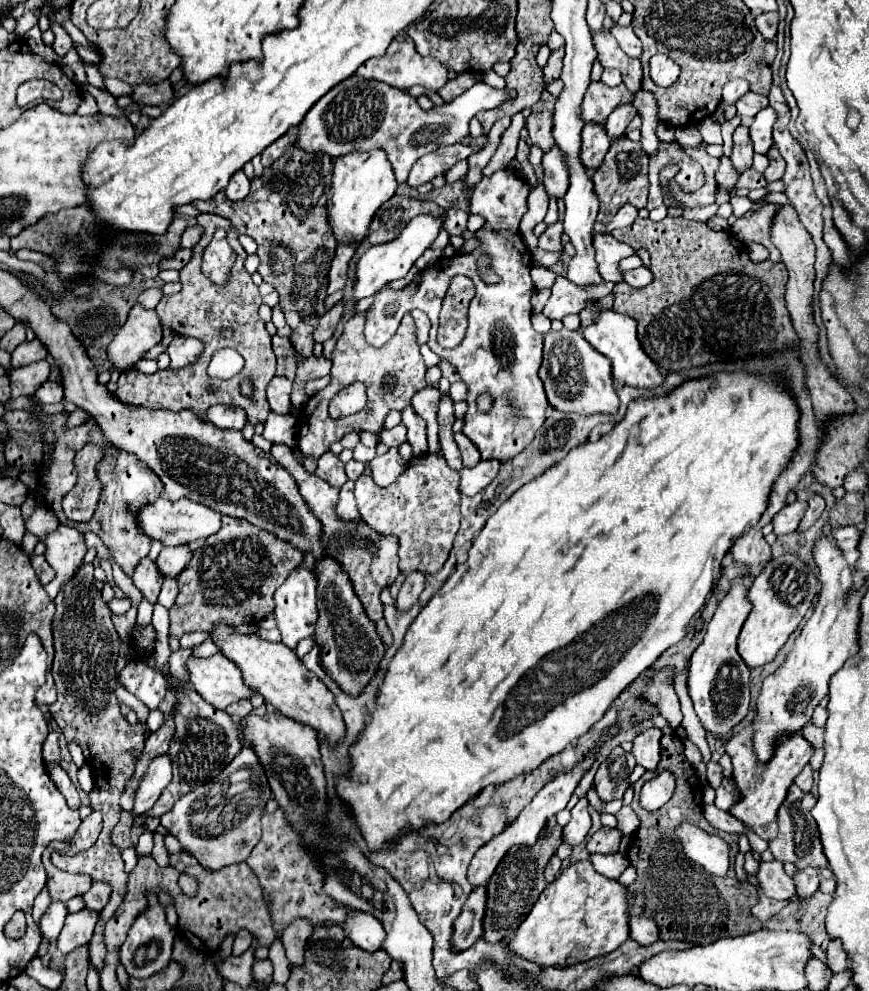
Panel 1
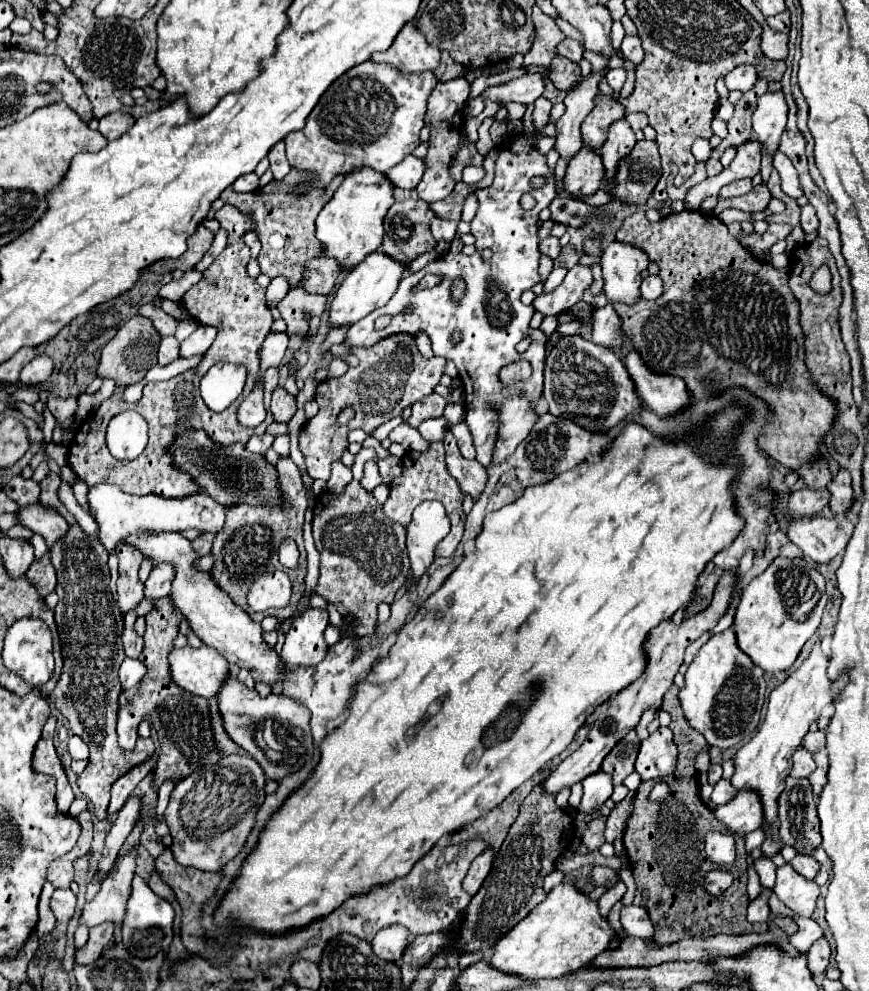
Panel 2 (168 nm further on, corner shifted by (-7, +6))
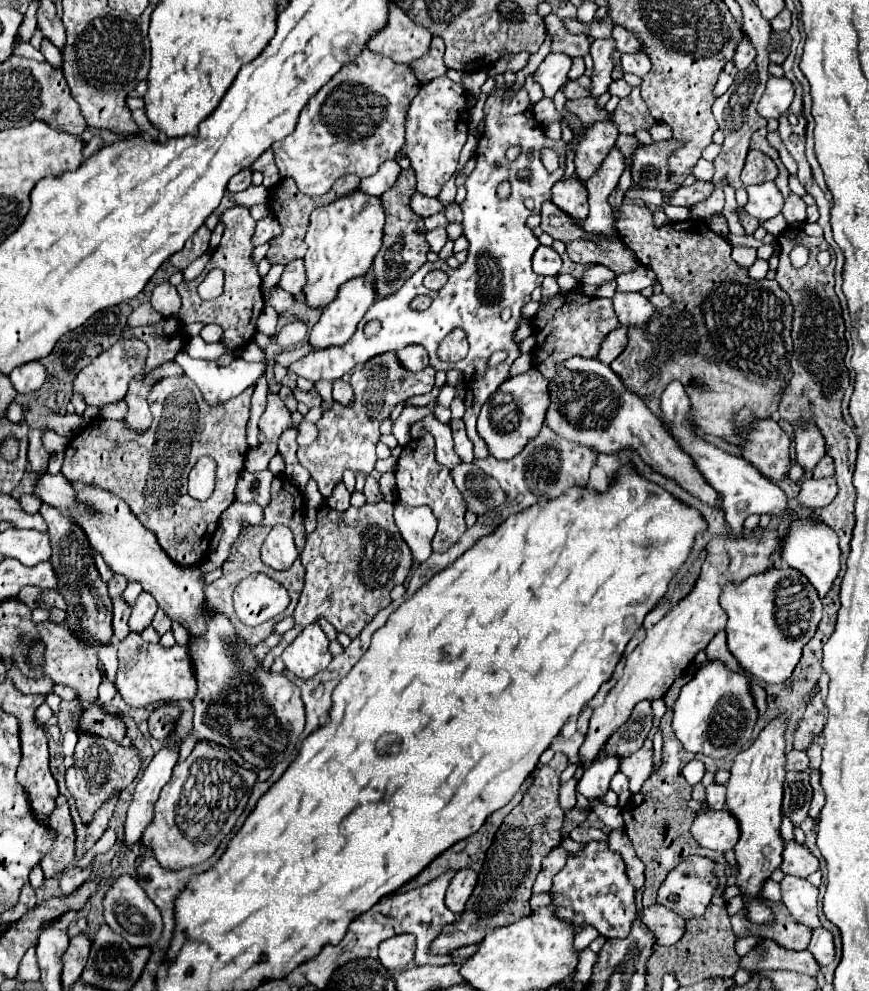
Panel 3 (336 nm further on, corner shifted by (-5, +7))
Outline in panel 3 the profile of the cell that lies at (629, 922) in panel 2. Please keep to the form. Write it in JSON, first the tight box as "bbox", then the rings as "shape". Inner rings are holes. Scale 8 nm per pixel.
{"bbox":[550,841,638,939],"shape":[[[590,841],[584,845],[582,851],[568,855],[566,865],[552,879],[550,895],[552,895],[552,905],[556,907],[554,917],[558,917],[566,923],[572,923],[576,933],[580,933],[584,925],[592,925],[606,939],[622,939],[630,933],[630,925],[638,917],[638,909],[634,903],[634,887],[630,885],[630,881],[626,877],[624,861],[622,861],[620,853],[610,851],[608,841]]]}

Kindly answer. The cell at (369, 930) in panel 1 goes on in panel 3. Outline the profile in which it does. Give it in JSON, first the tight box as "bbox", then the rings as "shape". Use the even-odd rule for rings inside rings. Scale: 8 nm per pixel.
{"bbox":[378,935,414,969],"shape":[[[402,935],[402,937],[390,937],[390,941],[382,941],[380,945],[380,953],[378,959],[380,963],[388,969],[404,969],[412,963],[414,959],[414,937],[410,935]]]}

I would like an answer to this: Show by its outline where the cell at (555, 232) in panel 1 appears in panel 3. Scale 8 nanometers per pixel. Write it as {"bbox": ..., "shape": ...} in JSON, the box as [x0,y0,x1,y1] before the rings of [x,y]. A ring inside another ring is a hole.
{"bbox":[532,245,562,277],"shape":[[[540,245],[532,257],[532,269],[534,273],[542,275],[542,277],[548,277],[548,275],[558,275],[560,273],[560,267],[562,267],[562,259],[560,255],[552,249],[552,247],[544,247]]]}

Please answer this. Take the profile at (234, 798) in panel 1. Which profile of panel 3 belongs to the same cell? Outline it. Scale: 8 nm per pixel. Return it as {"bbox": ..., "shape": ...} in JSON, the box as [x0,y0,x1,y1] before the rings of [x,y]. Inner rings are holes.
{"bbox":[140,745,256,871],"shape":[[[196,745],[190,757],[186,757],[174,767],[172,779],[164,785],[158,801],[154,803],[154,819],[144,829],[140,839],[142,845],[154,851],[154,859],[160,863],[160,867],[168,871],[180,871],[184,867],[194,867],[196,863],[210,859],[218,849],[218,843],[232,831],[236,819],[242,815],[250,797],[250,789],[256,783],[256,773],[236,765],[228,755],[220,753],[220,757],[214,759],[202,759],[202,755],[202,745]]]}

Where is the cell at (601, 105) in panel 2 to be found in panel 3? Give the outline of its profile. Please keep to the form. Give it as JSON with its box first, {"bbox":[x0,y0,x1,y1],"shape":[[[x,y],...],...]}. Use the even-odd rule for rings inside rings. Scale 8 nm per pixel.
{"bbox":[574,121,618,183],"shape":[[[598,121],[588,129],[584,139],[580,141],[580,147],[578,147],[578,153],[574,159],[576,177],[580,181],[586,183],[600,169],[600,165],[608,157],[610,149],[614,147],[616,137],[618,137],[616,123]]]}

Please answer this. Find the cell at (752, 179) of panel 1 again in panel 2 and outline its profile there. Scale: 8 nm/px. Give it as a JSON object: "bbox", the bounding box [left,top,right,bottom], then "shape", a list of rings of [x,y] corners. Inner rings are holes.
{"bbox":[718,178,754,198],"shape":[[[752,178],[748,180],[740,180],[740,182],[732,182],[732,184],[728,184],[728,186],[724,186],[722,190],[720,190],[720,194],[718,196],[726,196],[726,198],[732,198],[732,196],[742,196],[742,194],[748,194],[750,190],[752,190],[754,186],[752,186]]]}

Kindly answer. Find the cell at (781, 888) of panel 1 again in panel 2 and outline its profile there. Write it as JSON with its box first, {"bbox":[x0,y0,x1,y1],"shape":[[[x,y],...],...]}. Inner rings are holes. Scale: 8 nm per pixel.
{"bbox":[772,864,820,916],"shape":[[[784,864],[776,870],[776,886],[772,890],[780,902],[784,902],[800,916],[810,916],[816,898],[820,896],[818,884],[800,876],[790,864]]]}

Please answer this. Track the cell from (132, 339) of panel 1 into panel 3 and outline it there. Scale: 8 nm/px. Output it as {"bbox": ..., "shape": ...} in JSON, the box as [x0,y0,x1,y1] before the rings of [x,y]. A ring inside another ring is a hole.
{"bbox":[72,341,146,407],"shape":[[[140,341],[114,343],[106,353],[98,355],[90,365],[86,365],[76,375],[76,379],[72,383],[72,393],[82,395],[84,403],[92,405],[92,407],[104,407],[104,405],[122,401],[122,397],[126,395],[128,381],[132,381],[132,377],[142,371],[142,349],[146,349],[146,345],[142,345]]]}

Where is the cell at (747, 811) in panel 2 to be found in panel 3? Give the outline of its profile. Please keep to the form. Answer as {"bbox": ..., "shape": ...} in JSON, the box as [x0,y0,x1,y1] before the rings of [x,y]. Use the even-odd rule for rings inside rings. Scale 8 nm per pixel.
{"bbox":[690,809,738,853],"shape":[[[726,809],[716,813],[706,811],[696,815],[690,833],[700,847],[726,853],[738,841],[738,821],[734,821],[734,817],[726,813]]]}

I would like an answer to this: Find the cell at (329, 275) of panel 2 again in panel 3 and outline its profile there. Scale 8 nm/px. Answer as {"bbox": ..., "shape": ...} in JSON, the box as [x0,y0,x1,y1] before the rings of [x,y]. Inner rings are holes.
{"bbox":[280,259,306,295],"shape":[[[296,259],[292,263],[288,263],[284,267],[284,273],[280,277],[280,287],[292,295],[302,295],[302,285],[306,283],[304,281],[306,275],[304,275],[304,261],[302,259]]]}

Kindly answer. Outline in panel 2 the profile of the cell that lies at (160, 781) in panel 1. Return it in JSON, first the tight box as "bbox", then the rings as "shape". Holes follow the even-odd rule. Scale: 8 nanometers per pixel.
{"bbox":[100,796,144,872],"shape":[[[130,796],[124,804],[124,808],[118,812],[118,818],[106,838],[106,844],[104,844],[104,854],[102,854],[102,860],[100,860],[100,870],[106,872],[112,868],[112,862],[118,854],[118,850],[122,848],[126,836],[132,832],[136,820],[138,820],[138,814],[142,810],[144,802],[142,802],[142,796]]]}

